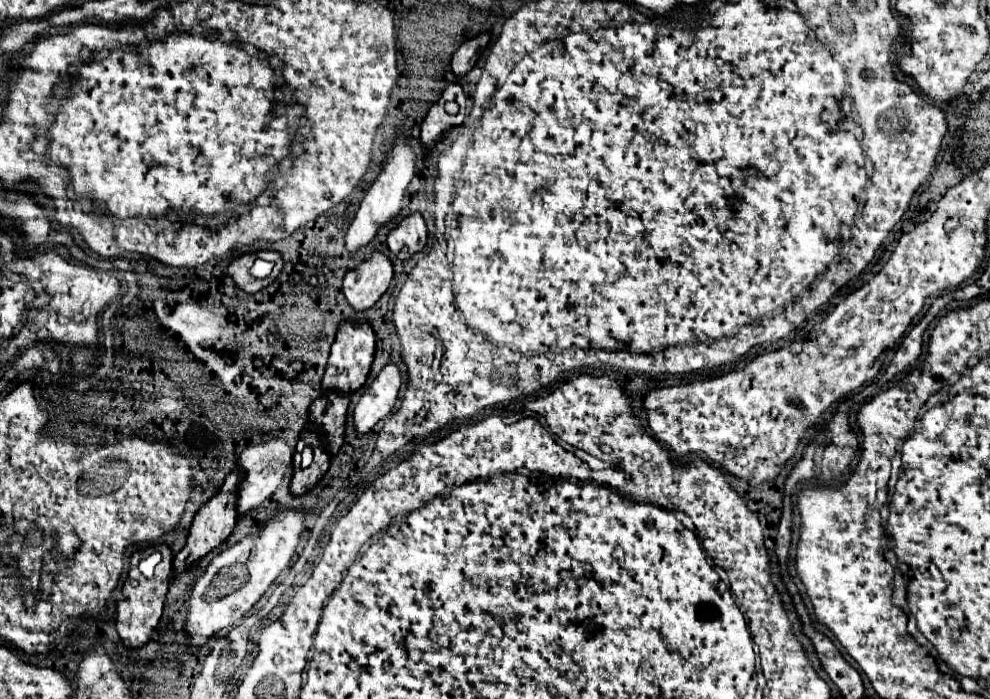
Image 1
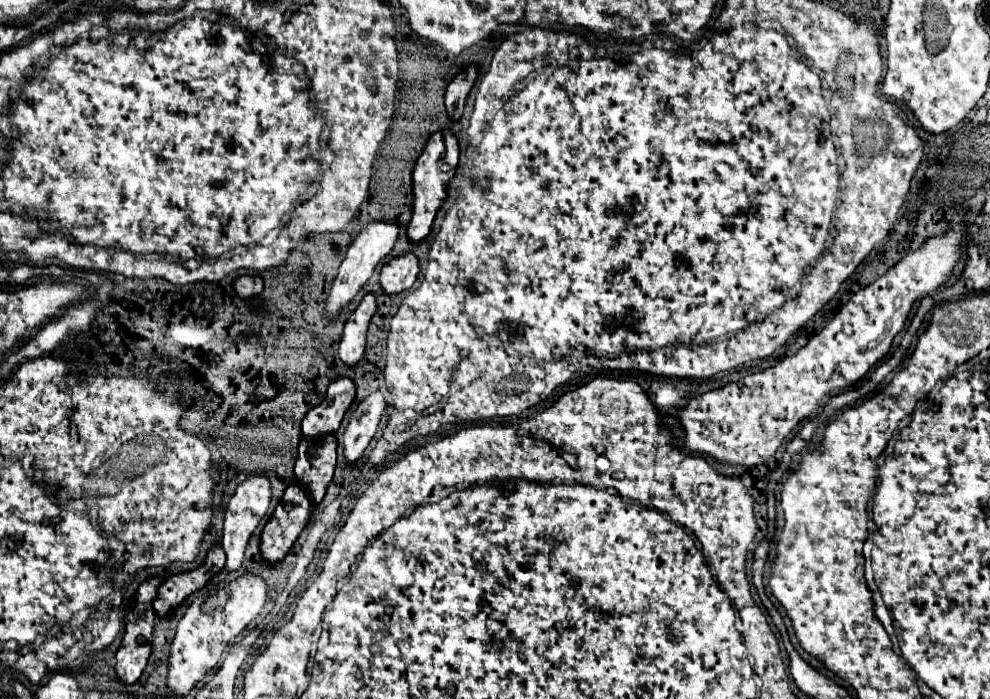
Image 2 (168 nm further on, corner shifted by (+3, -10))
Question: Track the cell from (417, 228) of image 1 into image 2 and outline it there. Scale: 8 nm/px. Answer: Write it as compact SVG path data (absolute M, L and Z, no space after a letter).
M404 254L398 258L392 258L384 264L380 272L380 286L382 294L400 294L414 286L418 278L418 258L414 254Z

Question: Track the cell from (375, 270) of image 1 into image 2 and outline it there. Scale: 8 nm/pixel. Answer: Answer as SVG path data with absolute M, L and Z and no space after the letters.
M368 294L344 326L344 334L340 340L340 360L350 368L356 366L364 356L366 332L374 312L376 312L376 298Z

